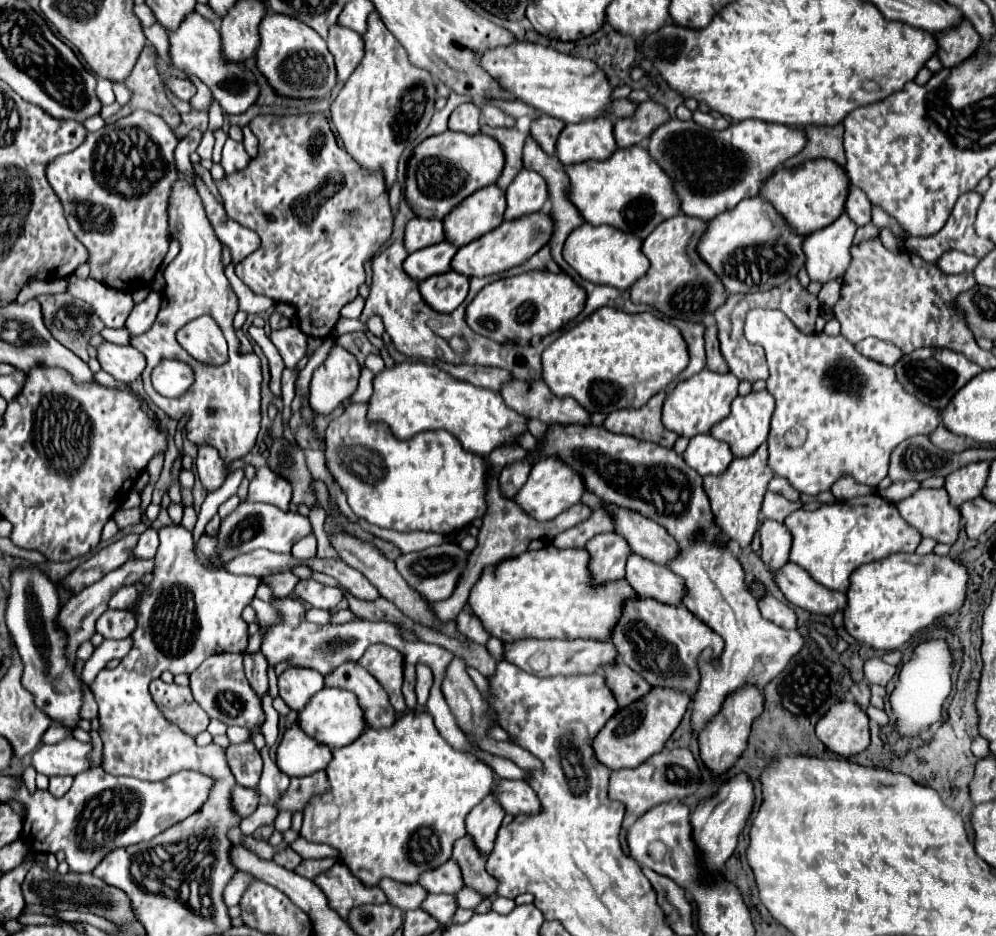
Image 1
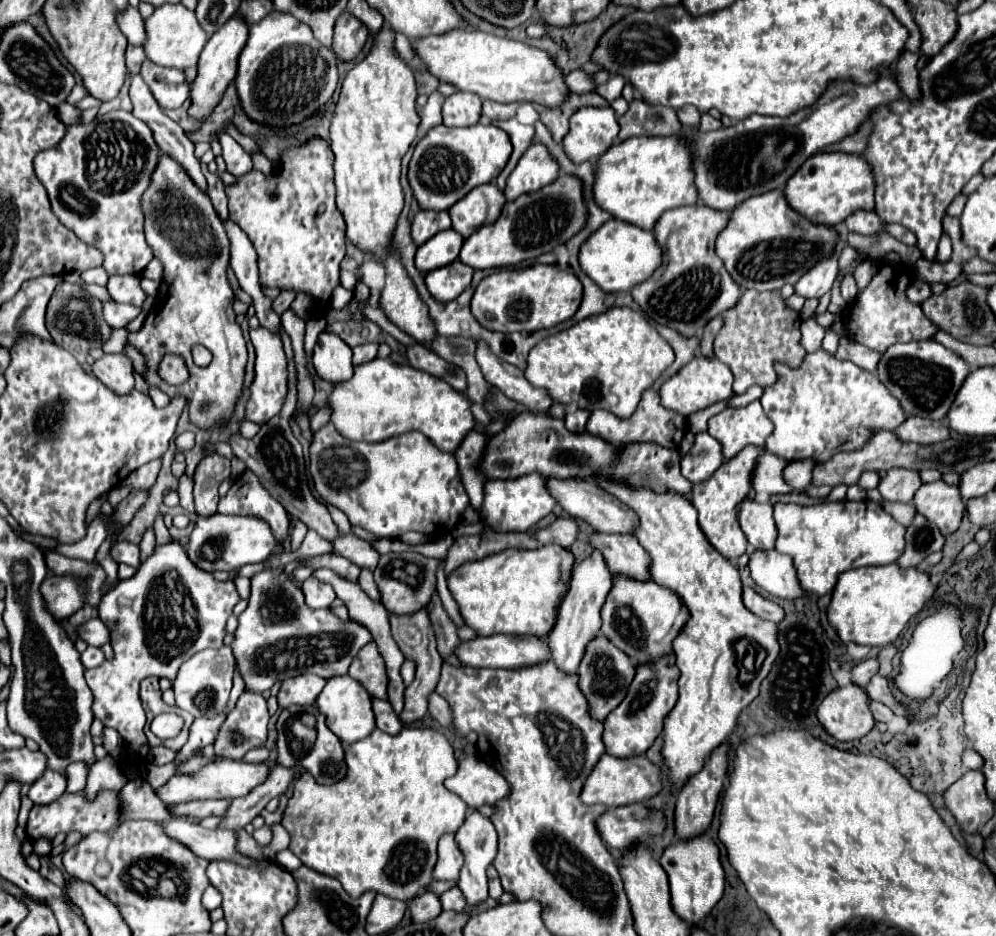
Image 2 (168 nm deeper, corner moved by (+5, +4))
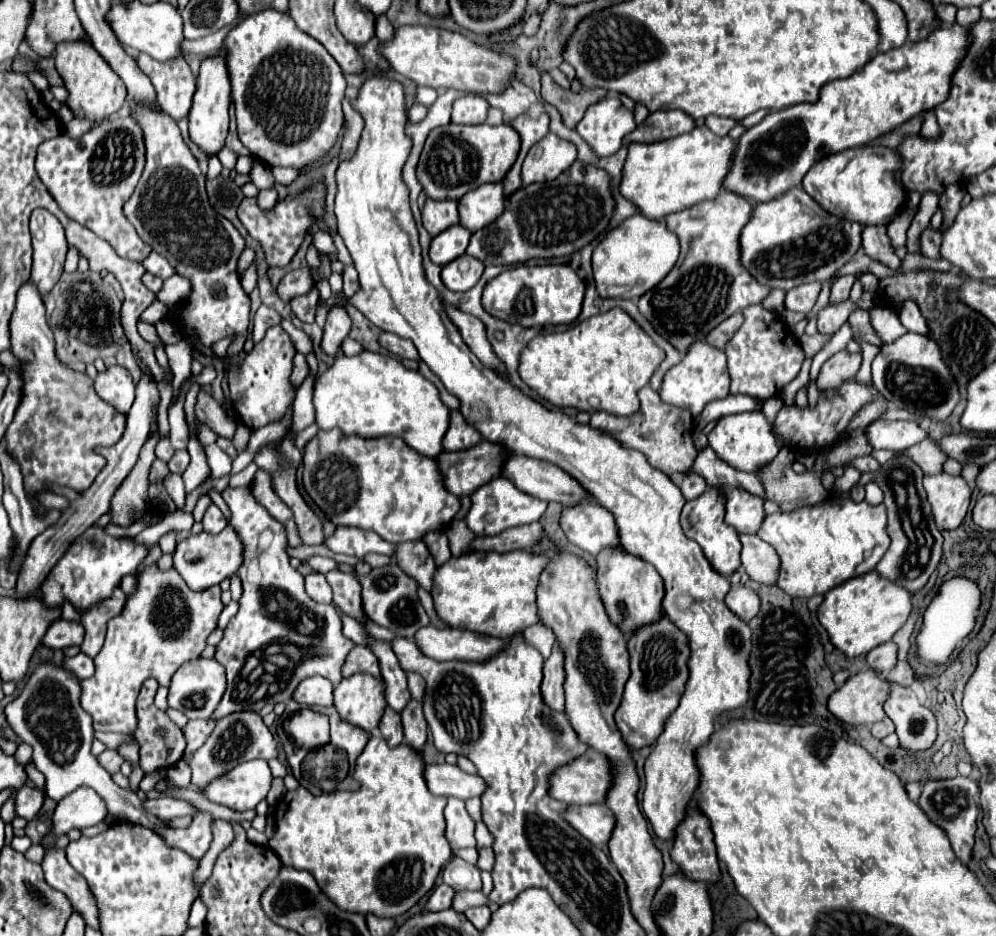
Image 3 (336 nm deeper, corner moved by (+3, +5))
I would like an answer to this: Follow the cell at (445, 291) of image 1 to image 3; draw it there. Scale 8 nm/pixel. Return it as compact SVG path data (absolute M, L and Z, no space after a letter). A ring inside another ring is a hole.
M463 255L463 257L457 257L455 261L447 263L443 267L441 277L443 277L443 283L451 291L469 291L481 279L483 269L485 269L483 261L479 261L471 255Z

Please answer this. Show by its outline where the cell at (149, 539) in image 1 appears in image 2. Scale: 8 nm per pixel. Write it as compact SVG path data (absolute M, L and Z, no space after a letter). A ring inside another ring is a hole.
M129 540L117 542L117 544L111 548L111 556L113 556L117 562L123 562L123 564L129 564L129 566L135 566L135 568L141 564L141 560L139 560L139 544L129 542Z

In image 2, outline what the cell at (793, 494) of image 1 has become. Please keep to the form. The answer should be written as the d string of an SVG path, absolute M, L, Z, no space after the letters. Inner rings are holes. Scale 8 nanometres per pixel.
M809 460L787 464L783 470L785 484L789 484L793 490L805 490L811 484L811 470L813 470L813 462Z

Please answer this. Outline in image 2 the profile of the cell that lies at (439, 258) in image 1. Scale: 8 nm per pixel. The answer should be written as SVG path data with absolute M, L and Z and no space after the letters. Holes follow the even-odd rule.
M451 228L443 230L417 248L415 266L417 266L417 270L423 270L423 274L443 268L445 264L451 264L453 260L457 260L461 246L463 246L461 234L457 234Z

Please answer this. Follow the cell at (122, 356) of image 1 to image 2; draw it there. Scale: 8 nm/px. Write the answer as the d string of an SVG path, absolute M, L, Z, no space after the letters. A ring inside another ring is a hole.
M125 352L103 354L93 364L93 374L117 394L127 394L133 388L133 362Z

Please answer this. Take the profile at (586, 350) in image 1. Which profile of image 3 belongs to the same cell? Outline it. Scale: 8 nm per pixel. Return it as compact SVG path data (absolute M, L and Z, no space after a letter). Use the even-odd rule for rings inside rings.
M611 309L567 331L531 339L519 357L519 377L555 407L633 415L639 409L637 391L649 383L661 361L663 349L623 309Z

